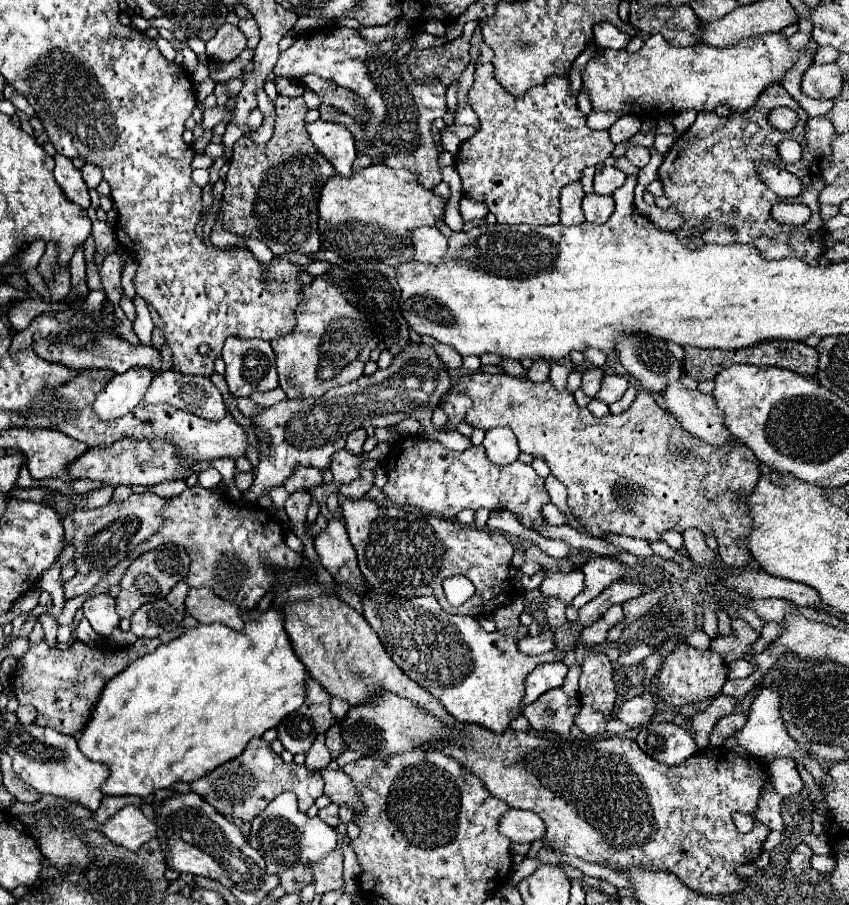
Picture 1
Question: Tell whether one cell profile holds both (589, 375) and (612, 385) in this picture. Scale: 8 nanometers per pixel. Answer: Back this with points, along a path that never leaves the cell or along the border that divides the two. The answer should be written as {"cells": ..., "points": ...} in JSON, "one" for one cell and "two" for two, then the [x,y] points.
{"cells":"two","points":[[596,397],[596,395],[599,393],[604,377],[608,373]]}

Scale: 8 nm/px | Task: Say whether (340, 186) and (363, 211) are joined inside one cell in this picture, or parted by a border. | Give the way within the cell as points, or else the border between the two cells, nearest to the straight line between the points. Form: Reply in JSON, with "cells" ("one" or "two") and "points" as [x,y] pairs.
{"cells":"one","points":[[351,195]]}

